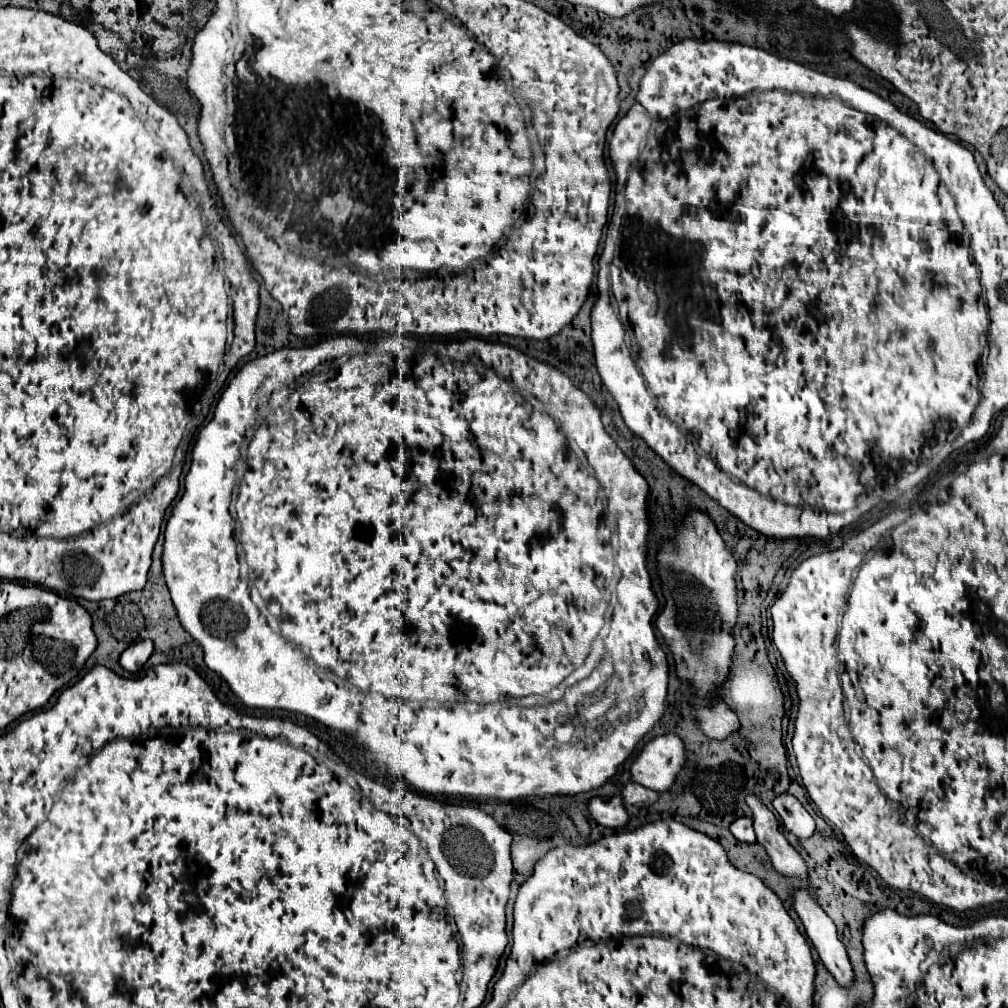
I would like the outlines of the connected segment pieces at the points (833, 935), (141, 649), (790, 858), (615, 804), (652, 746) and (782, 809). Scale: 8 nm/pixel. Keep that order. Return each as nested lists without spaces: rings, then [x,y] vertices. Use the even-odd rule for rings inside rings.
[[[793,889],[791,897],[793,897],[793,909],[797,911],[805,927],[805,933],[811,939],[813,947],[817,949],[825,969],[835,977],[839,985],[851,985],[853,969],[845,945],[837,937],[837,929],[831,917],[805,889]]]
[[[151,641],[133,643],[121,653],[119,665],[129,673],[137,673],[145,665],[145,661],[151,657],[151,653],[153,653],[153,643]]]
[[[747,795],[745,803],[753,813],[753,827],[755,827],[755,833],[757,833],[757,841],[767,849],[773,867],[781,875],[807,881],[805,861],[789,845],[785,835],[779,831],[779,823],[777,823],[775,815],[761,803],[761,799],[757,795]]]
[[[593,797],[587,803],[587,811],[591,819],[595,819],[603,827],[619,829],[619,827],[625,827],[629,821],[629,815],[627,815],[627,809],[623,809],[621,797],[609,797],[609,799]]]
[[[673,733],[659,735],[645,743],[639,755],[633,759],[629,767],[631,781],[659,793],[667,791],[675,783],[675,775],[681,771],[683,761],[683,741]]]
[[[783,793],[773,799],[773,809],[779,813],[783,827],[799,839],[807,839],[815,831],[813,817],[805,811],[801,801],[789,793]]]

